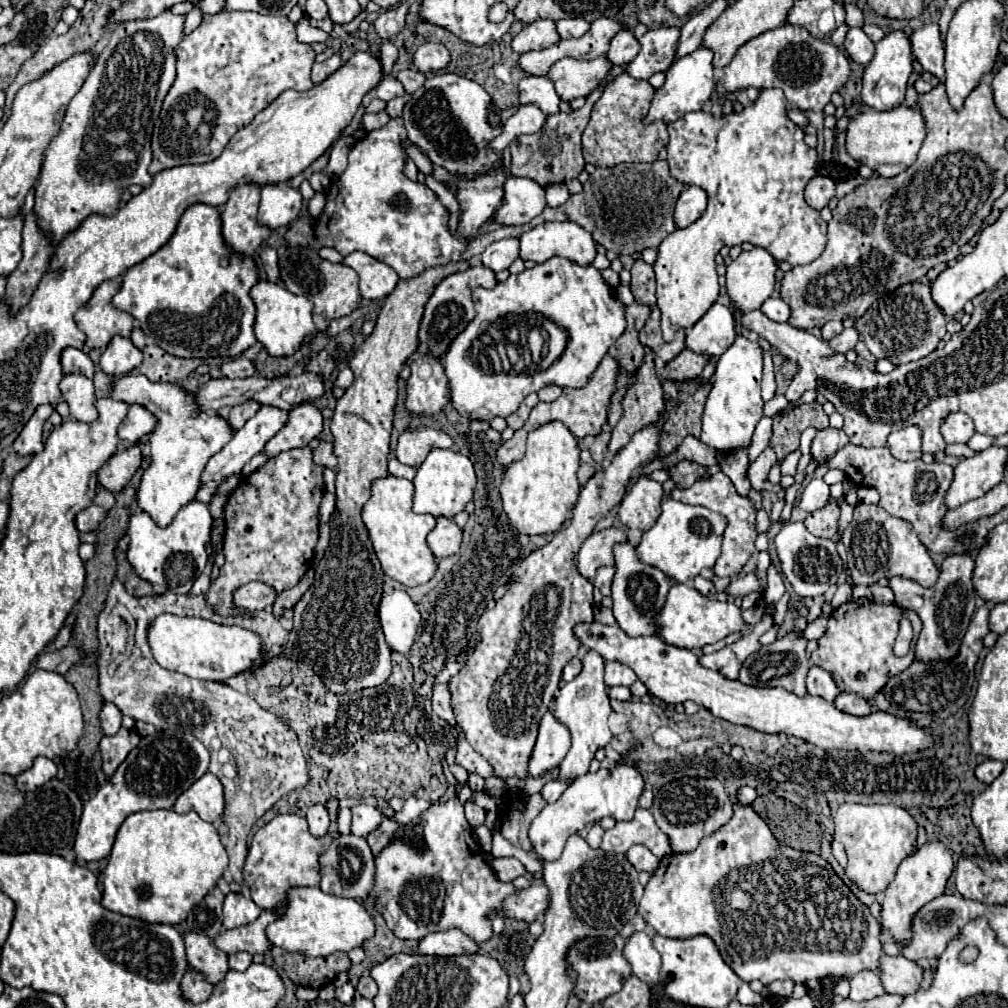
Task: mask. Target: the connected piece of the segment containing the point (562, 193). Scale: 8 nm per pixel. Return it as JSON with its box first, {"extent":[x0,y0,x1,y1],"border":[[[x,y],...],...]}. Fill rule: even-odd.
{"extent":[545,184,569,208],"border":[[[555,184],[555,186],[547,186],[545,188],[545,198],[547,198],[547,204],[551,208],[557,208],[561,204],[565,204],[569,200],[569,190],[565,184]]]}

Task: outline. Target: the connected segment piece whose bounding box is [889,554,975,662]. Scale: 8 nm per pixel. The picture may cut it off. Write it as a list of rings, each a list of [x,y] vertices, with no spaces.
[[[951,554],[943,560],[939,580],[935,586],[925,588],[913,580],[907,578],[889,578],[889,588],[895,592],[897,604],[909,610],[915,610],[917,616],[923,622],[923,630],[917,640],[917,650],[915,658],[929,662],[929,660],[951,660],[959,644],[963,640],[963,634],[975,614],[975,590],[971,584],[971,574],[973,574],[973,558],[971,554]]]

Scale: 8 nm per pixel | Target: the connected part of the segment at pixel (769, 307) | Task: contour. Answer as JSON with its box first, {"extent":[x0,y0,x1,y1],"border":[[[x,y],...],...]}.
{"extent":[761,296,791,322],"border":[[[773,296],[763,302],[761,312],[763,312],[769,320],[773,320],[773,322],[787,322],[787,318],[791,316],[789,306],[787,306],[781,298],[773,298]]]}

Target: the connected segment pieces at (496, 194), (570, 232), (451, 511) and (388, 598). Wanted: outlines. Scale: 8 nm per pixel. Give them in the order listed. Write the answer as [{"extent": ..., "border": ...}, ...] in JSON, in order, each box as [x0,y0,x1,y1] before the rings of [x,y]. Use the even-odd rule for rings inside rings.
[{"extent":[433,166,507,238],"border":[[[435,166],[433,176],[439,182],[447,180],[459,186],[457,202],[461,206],[461,216],[459,216],[457,232],[463,238],[475,236],[477,230],[503,204],[503,178],[507,176],[505,168],[499,172],[489,172],[487,176],[477,178],[477,180],[465,180],[465,178],[455,178],[447,174],[447,170]]]},{"extent":[519,222,595,266],"border":[[[545,222],[519,238],[519,258],[537,264],[551,256],[567,258],[579,266],[589,266],[595,258],[595,242],[591,234],[575,222]]]},{"extent":[413,448,475,518],"border":[[[435,448],[429,452],[429,456],[423,460],[423,464],[417,468],[417,474],[413,478],[415,484],[415,498],[413,498],[413,510],[417,514],[431,514],[431,516],[447,516],[453,518],[455,514],[463,512],[467,502],[473,498],[475,490],[475,470],[467,456],[453,450],[441,450]]]},{"extent":[379,590,421,654],"border":[[[403,590],[383,594],[379,606],[379,622],[389,648],[399,654],[407,654],[419,638],[421,616],[415,602]]]}]

